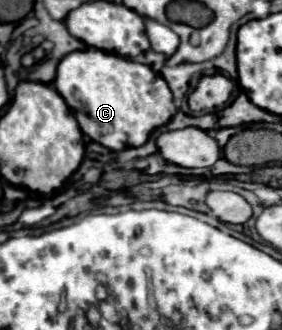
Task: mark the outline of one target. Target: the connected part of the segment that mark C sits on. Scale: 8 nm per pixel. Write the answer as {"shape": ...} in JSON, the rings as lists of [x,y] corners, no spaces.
{"shape":[[[93,47],[61,59],[55,89],[71,107],[81,131],[113,151],[143,145],[153,129],[163,127],[175,115],[173,93],[159,73],[149,65]]]}

